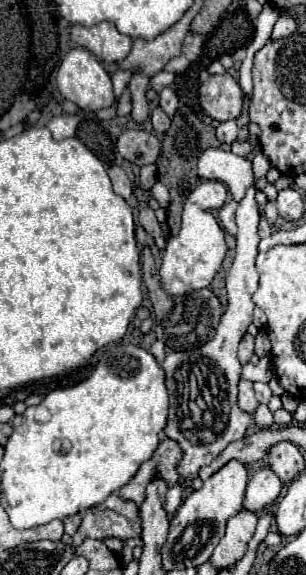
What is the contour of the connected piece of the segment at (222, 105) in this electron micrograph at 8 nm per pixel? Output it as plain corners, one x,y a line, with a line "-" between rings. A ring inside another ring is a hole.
225,72
221,76
209,76
201,84
199,102
211,118
225,122
241,114
243,92
241,92
239,82
229,72

